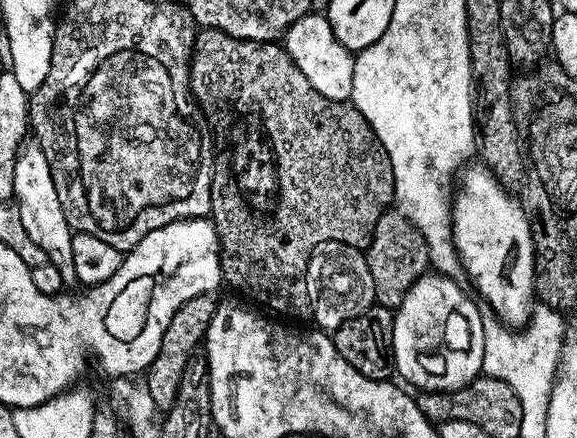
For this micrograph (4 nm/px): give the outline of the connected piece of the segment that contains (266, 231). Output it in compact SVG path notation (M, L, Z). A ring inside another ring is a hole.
M207 28L197 33L196 42L198 48L192 49L192 63L188 66L193 99L202 97L204 103L207 103L206 109L228 116L234 114L236 104L240 110L256 106L264 110L264 116L274 116L268 118L270 124L266 124L266 128L270 142L278 152L278 158L274 158L276 166L270 170L270 180L280 184L282 202L276 226L252 226L246 210L234 194L212 192L210 220L216 226L216 235L220 241L220 272L223 281L241 290L246 297L269 306L273 315L285 319L309 317L312 314L312 297L303 285L314 248L323 242L345 242L367 251L378 220L393 205L396 196L394 168L362 112L356 110L351 101L339 102L322 96L322 92L318 92L314 84L302 76L294 60L284 51L283 45L276 42L247 42L244 38L235 38L221 30Z

